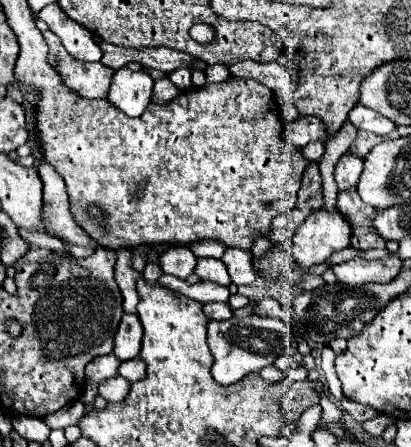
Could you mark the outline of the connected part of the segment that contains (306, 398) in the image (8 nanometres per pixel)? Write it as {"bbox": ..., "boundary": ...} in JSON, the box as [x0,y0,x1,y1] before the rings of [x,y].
{"bbox":[281,380,319,424],"boundary":[[[301,380],[301,382],[293,382],[293,386],[289,388],[287,396],[283,398],[281,404],[281,414],[285,416],[287,424],[295,424],[301,416],[301,412],[305,408],[309,408],[311,404],[317,404],[319,396],[313,390],[313,384],[309,380]]]}

